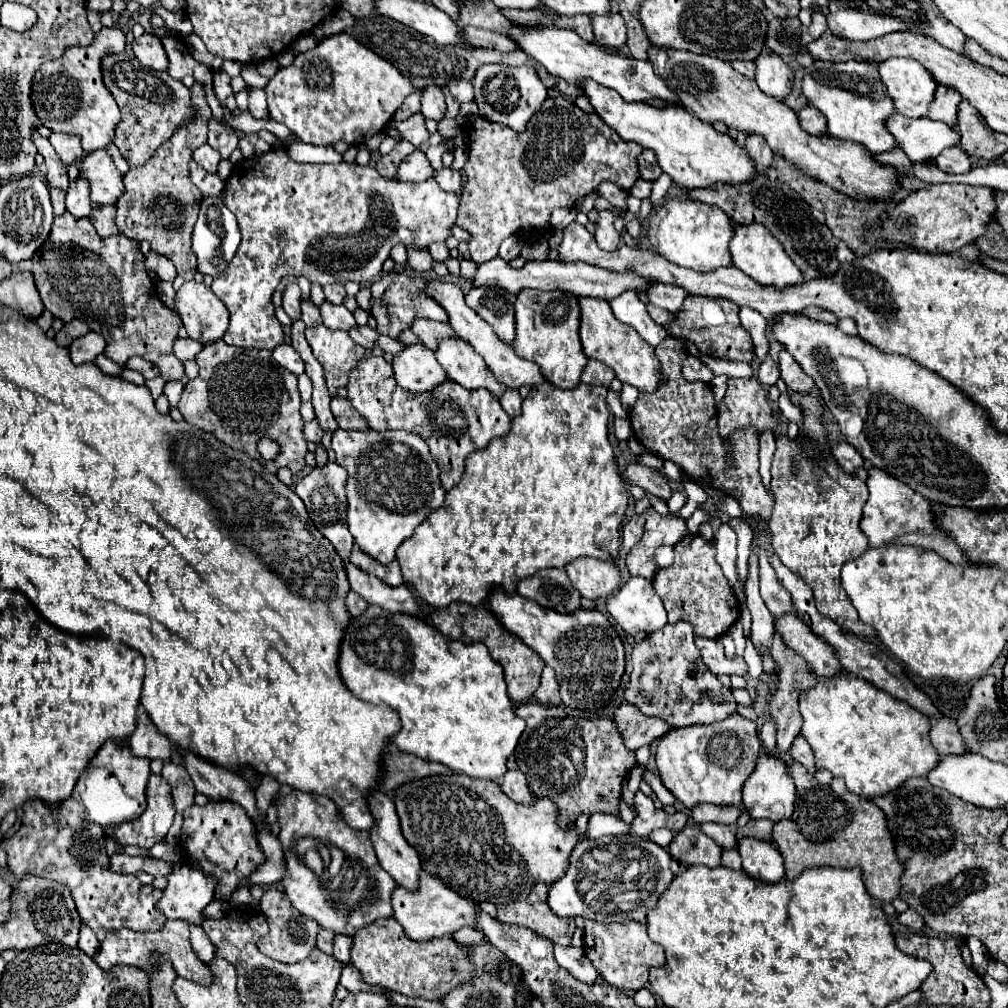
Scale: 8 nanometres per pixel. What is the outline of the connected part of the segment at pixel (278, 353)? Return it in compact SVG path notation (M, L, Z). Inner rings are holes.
M288 343L280 345L274 349L274 359L284 367L288 369L290 373L294 375L302 375L304 373L304 363L302 359L298 359L298 353L294 351L294 347L290 347Z

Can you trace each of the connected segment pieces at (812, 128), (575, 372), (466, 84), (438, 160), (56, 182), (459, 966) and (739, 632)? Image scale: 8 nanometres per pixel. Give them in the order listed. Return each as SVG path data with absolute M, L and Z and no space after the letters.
M806 105L796 115L798 115L798 121L800 121L800 127L806 133L810 133L810 135L822 135L822 133L826 133L826 117L816 107Z
M526 289L516 299L516 355L540 365L544 377L560 387L574 389L580 383L580 375L588 363L580 343L580 303L576 295L564 291L536 291Z
M458 79L458 83L450 83L448 89L450 89L452 97L454 97L458 103L464 103L464 101L472 101L472 99L474 99L474 85L472 85L472 81Z
M438 145L438 147L430 147L430 149L426 151L426 155L428 155L428 159L430 159L432 167L442 167L442 155L444 155L446 151L448 151L448 149L446 149L444 145Z
M34 133L32 135L32 143L36 143L36 149L38 149L38 153L44 157L44 161L46 161L46 167L48 167L48 177L46 177L46 181L52 185L52 187L56 187L56 189L60 189L60 191L68 191L68 177L66 177L66 165L58 159L58 155L56 155L56 151L52 149L52 145L48 143L48 139L46 137L42 137L40 133Z
M378 919L370 927L358 931L352 939L352 965L362 973L364 981L368 985L378 985L408 997L422 997L422 999L432 999L440 1001L446 993L452 991L452 987L458 987L462 983L468 983L472 977L480 977L490 971L498 971L502 981L510 979L510 959L498 951L492 943L486 943L486 947L462 947L454 943L452 937L440 937L432 941L412 941L410 937L404 935L402 925L396 919Z
M740 619L734 623L734 627L730 631L732 631L732 638L736 647L735 655L743 656L746 648L746 639L744 638L744 629L742 623L740 623Z

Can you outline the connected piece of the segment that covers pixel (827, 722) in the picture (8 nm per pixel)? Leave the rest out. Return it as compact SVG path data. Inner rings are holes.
M840 673L838 677L818 679L818 685L800 697L800 713L804 717L802 737L810 743L816 767L828 769L834 777L844 777L848 791L864 797L878 797L898 789L910 777L926 777L932 771L940 755L936 753L934 745L930 743L928 719L912 709L908 703L886 695L886 691L874 687L862 677L854 677L848 673Z

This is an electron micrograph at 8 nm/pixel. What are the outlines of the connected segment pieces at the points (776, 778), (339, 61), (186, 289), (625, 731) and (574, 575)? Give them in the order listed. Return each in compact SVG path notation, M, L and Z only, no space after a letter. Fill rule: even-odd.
M762 753L758 757L754 773L744 783L744 807L754 819L772 819L782 821L790 819L794 813L794 801L796 801L796 785L794 779L788 775L788 765L778 755L766 755Z
M338 33L322 39L312 51L298 53L294 63L282 67L264 87L264 91L268 95L270 117L278 123L284 123L292 133L298 135L300 141L312 145L334 145L338 141L362 145L390 123L396 109L402 105L404 97L414 91L414 87L396 67L392 67L392 63L362 47L348 33Z
M186 281L176 293L176 307L190 339L206 345L224 337L228 327L226 305L204 283Z
M626 701L616 709L614 721L624 737L626 747L630 747L630 749L640 749L642 745L650 745L672 729L662 719L652 719L652 717L642 715L642 711L638 707L634 707Z
M578 557L572 563L568 563L564 569L566 569L572 585L586 599L610 597L612 593L618 591L620 583L622 583L622 575L614 561Z

